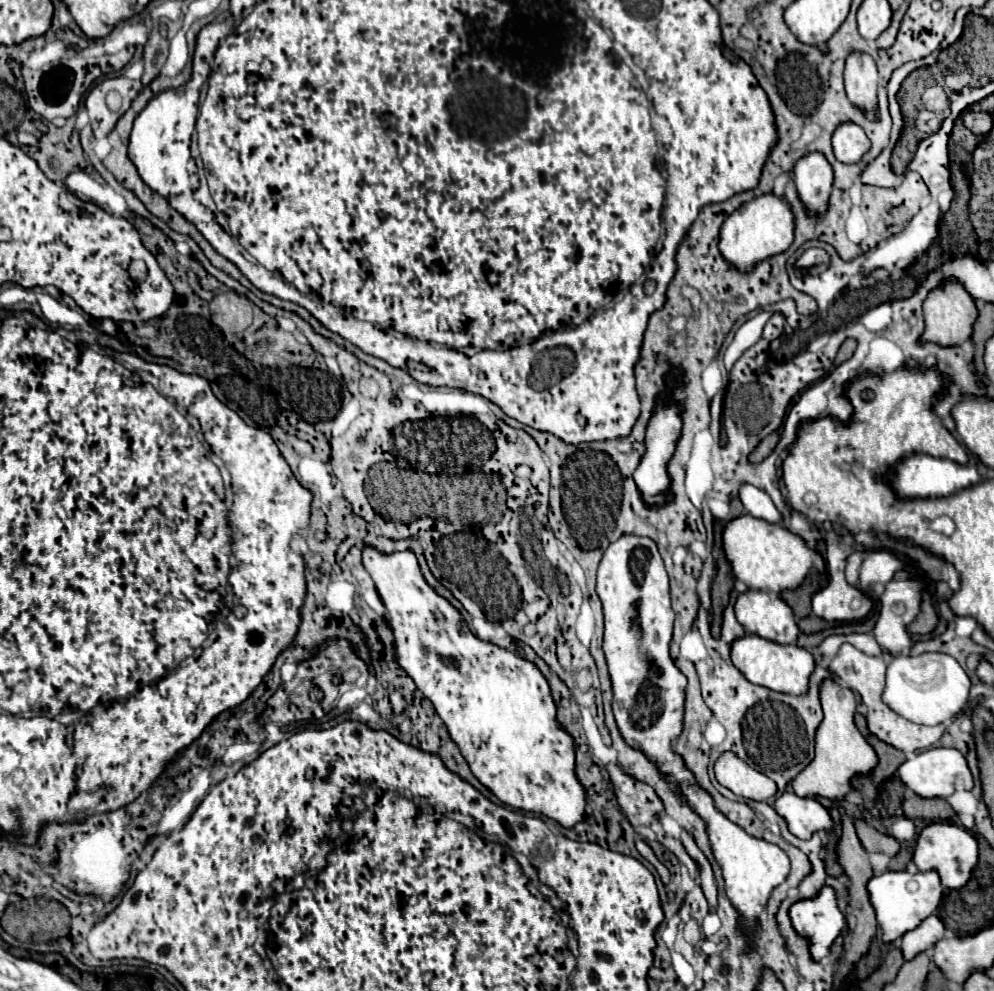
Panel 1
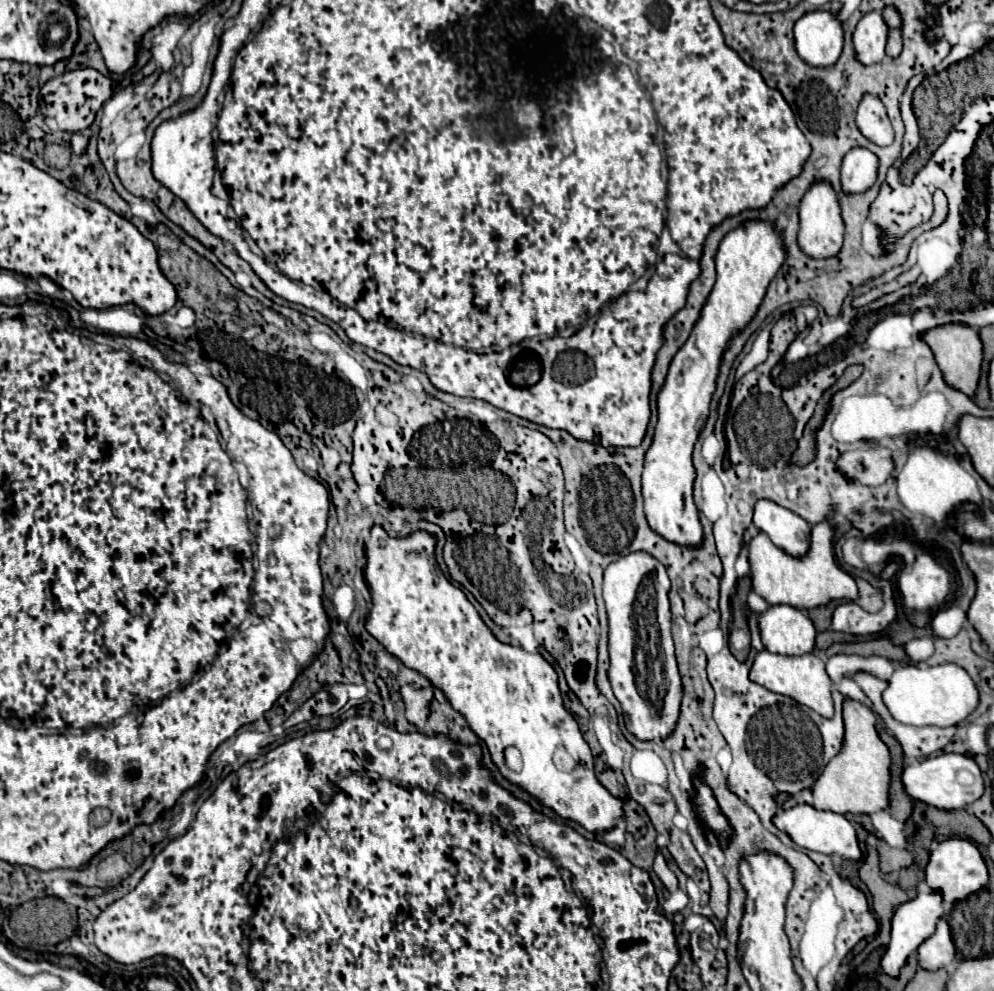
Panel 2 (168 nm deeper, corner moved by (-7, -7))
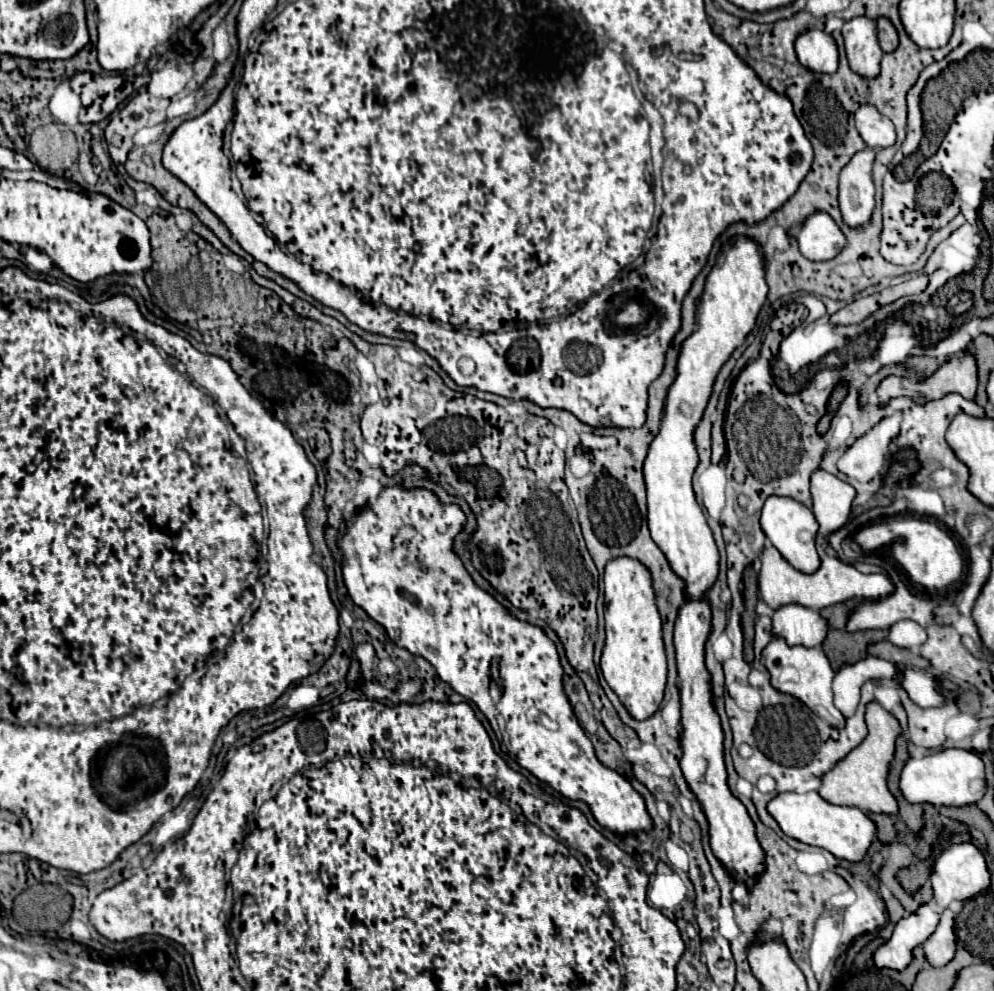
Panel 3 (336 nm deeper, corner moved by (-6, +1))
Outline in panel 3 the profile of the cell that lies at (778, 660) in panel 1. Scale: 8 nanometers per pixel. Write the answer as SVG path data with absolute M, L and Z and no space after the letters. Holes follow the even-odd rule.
M774 638L762 652L762 664L768 668L770 676L772 676L772 686L784 694L790 694L794 698L798 698L800 702L804 702L812 711L817 711L818 707L826 708L831 720L827 722L833 728L840 729L844 726L844 716L840 714L840 710L834 706L832 702L832 680L834 680L834 670L826 658L826 654L822 652L820 646L816 648L806 648L806 646L788 646L786 640L782 638ZM786 666L796 668L798 672L798 680L796 682L782 682L780 674Z

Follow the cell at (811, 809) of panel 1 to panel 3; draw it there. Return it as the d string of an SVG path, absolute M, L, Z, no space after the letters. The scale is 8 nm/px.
M780 792L768 802L768 812L786 836L810 846L820 846L832 852L836 858L844 858L848 862L860 862L866 856L872 840L876 838L876 824L862 810L830 804L822 800L818 792Z

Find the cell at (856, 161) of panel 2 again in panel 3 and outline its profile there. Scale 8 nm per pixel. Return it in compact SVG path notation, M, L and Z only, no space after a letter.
M870 148L852 156L840 172L840 210L850 228L864 228L874 212L872 184L874 152Z

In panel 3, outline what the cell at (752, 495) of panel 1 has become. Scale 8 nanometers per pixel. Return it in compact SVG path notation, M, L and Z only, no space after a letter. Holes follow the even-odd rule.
M770 496L762 508L762 518L760 518L762 530L770 544L800 572L812 574L820 568L820 556L816 552L816 532L818 532L818 522L812 514L810 508L804 504L796 502L794 498L782 498L782 496ZM814 538L814 542L812 542Z

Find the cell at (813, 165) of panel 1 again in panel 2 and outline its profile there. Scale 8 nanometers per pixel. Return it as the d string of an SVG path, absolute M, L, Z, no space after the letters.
M817 180L805 192L803 200L799 202L799 220L801 220L799 248L807 256L827 258L827 256L835 256L841 250L843 232L845 232L843 218L841 218L841 204L839 204L835 188L831 188L831 184L827 184L827 180Z

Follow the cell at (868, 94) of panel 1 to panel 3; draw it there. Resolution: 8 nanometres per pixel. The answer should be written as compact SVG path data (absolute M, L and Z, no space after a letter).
M864 104L856 112L856 128L866 142L868 148L878 150L878 148L888 148L894 146L894 124L886 116L882 116L874 106Z

